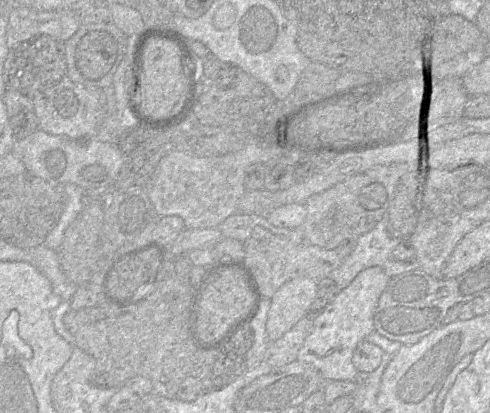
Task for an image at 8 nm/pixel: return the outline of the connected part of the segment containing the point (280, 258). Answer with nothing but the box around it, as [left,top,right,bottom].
[241,226,345,299]

